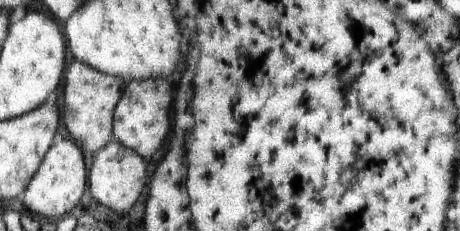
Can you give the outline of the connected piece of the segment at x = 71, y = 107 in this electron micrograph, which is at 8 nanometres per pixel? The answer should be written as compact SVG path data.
M73 61L66 70L64 84L64 126L78 148L97 153L113 138L113 112L126 86L125 80L109 75L80 61Z

